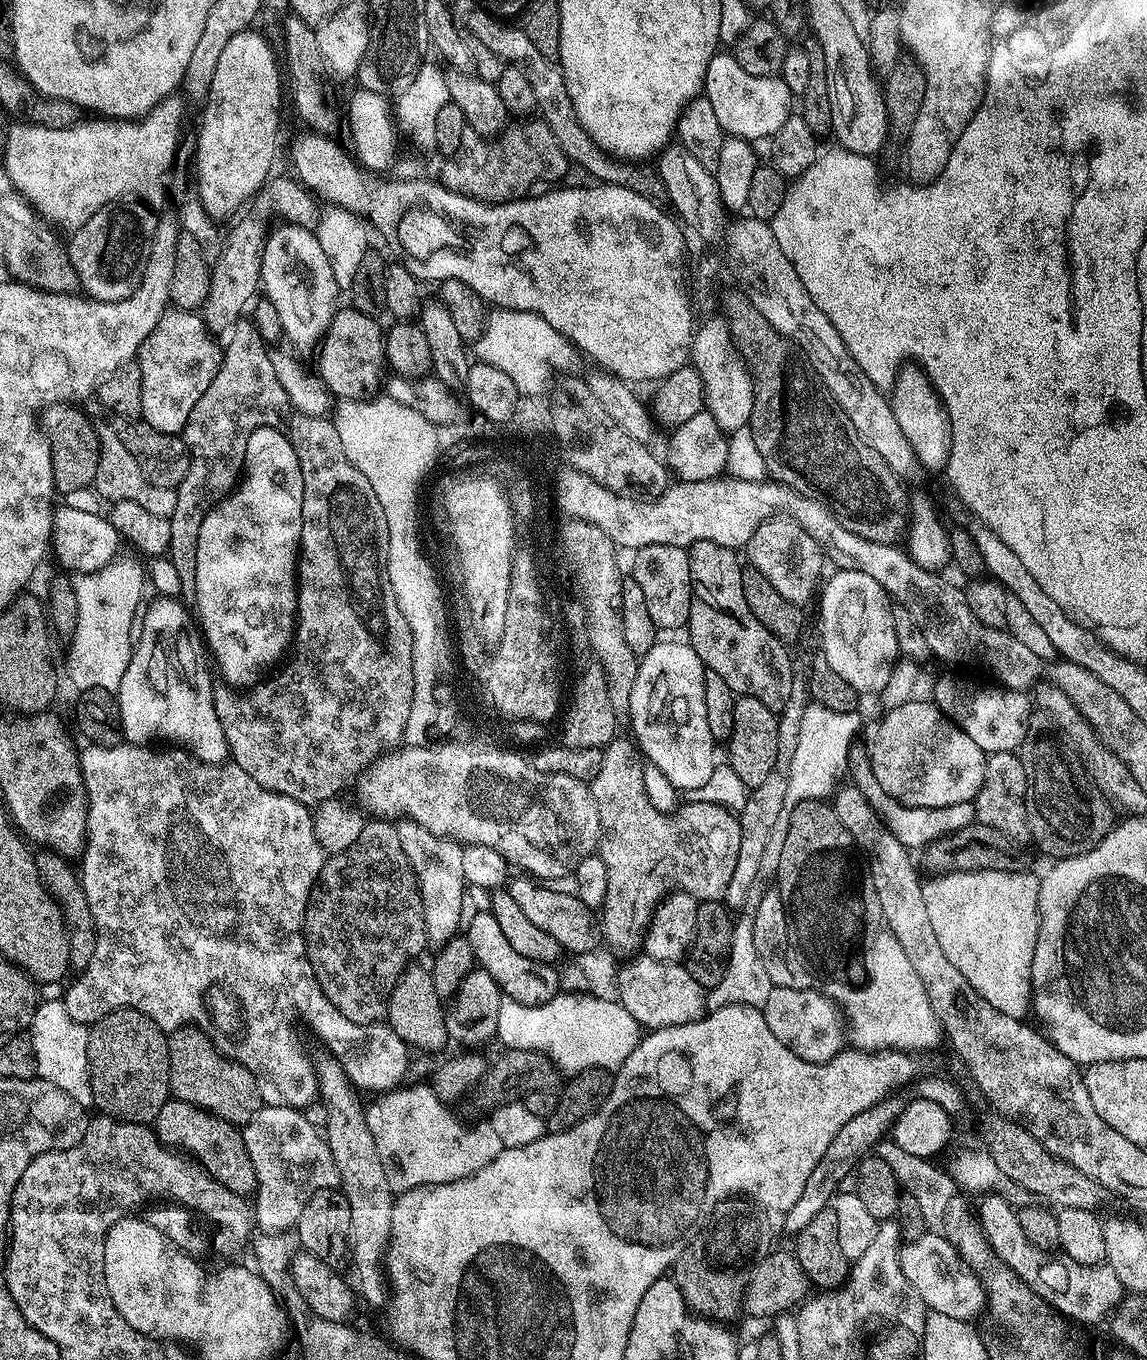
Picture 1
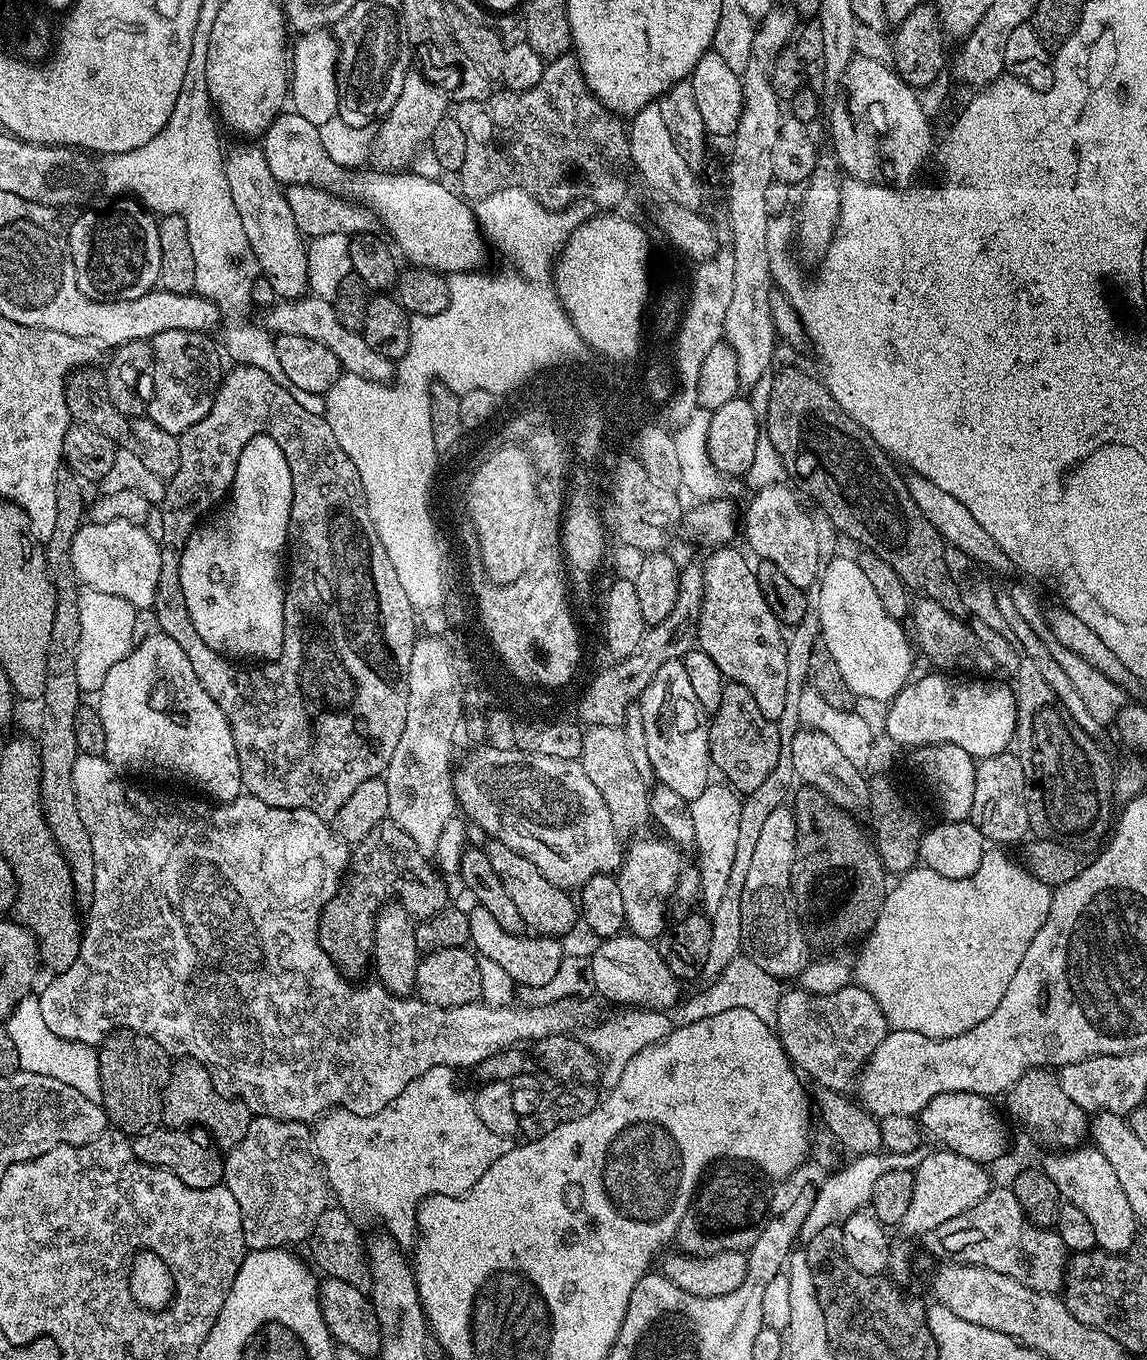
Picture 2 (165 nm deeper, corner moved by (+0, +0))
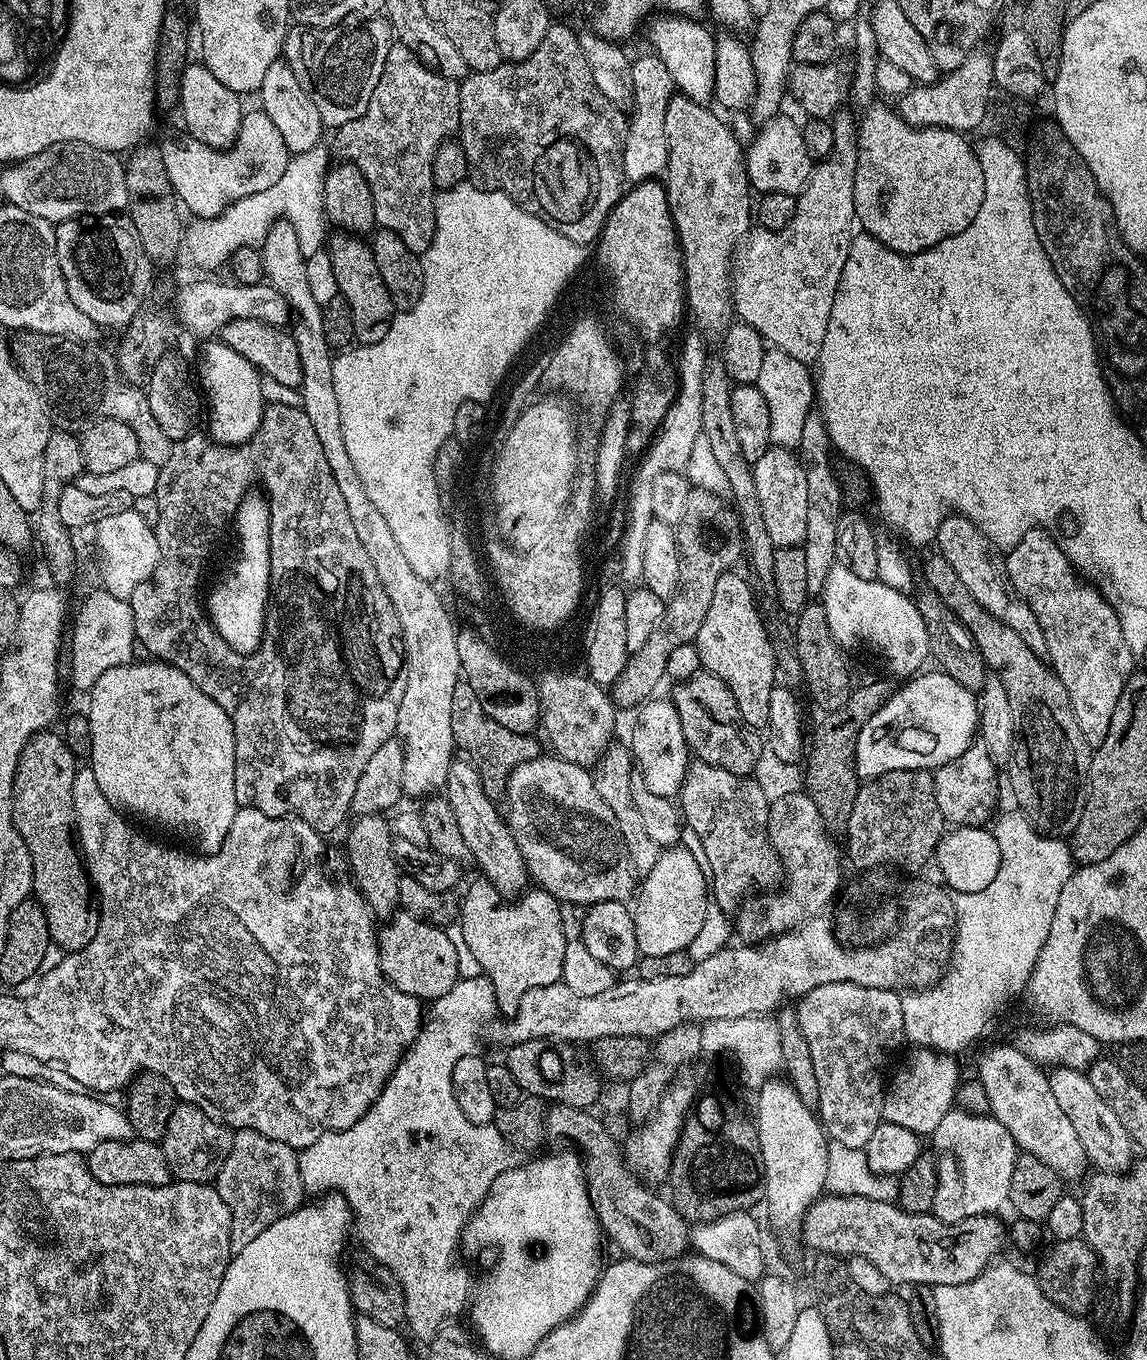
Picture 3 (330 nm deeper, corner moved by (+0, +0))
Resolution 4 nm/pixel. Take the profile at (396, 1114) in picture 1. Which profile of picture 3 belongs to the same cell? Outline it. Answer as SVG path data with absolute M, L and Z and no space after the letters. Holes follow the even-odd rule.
M481 975L469 980L459 979L453 988L446 990L446 994L442 994L437 1000L431 1001L430 1008L432 1008L432 1017L429 1020L427 1017L423 1021L412 1047L401 1056L396 1068L392 1071L392 1077L384 1083L384 1089L366 1110L366 1114L362 1114L362 1118L358 1118L358 1122L354 1122L349 1128L344 1128L340 1132L327 1132L325 1136L318 1138L318 1142L314 1142L309 1148L303 1149L299 1153L300 1161L298 1162L298 1170L302 1174L302 1186L305 1193L320 1192L319 1194L327 1194L337 1192L342 1194L342 1198L348 1204L348 1209L352 1211L355 1239L356 1236L360 1239L360 1244L364 1247L361 1249L367 1255L376 1259L376 1263L381 1264L386 1270L390 1270L394 1274L394 1278L398 1278L398 1282L402 1286L402 1294L406 1298L404 1318L407 1331L409 1333L412 1331L418 1339L424 1340L423 1342L431 1342L445 1324L453 1318L459 1317L456 1315L463 1308L465 1311L469 1307L470 1297L474 1291L474 1276L472 1280L467 1266L456 1257L456 1251L459 1253L462 1248L464 1227L468 1225L469 1218L476 1213L478 1205L486 1198L494 1178L498 1178L500 1174L511 1168L517 1168L522 1163L521 1149L516 1148L510 1142L506 1142L506 1138L502 1138L502 1134L496 1129L495 1123L475 1124L466 1118L466 1114L462 1114L461 1108L458 1107L458 1098L454 1098L454 1090L452 1089L454 1062L459 1062L461 1058L467 1056L477 1055L476 1027L479 1026L480 1020L488 1020L492 1015L497 1015L496 991L490 982L490 978Z

